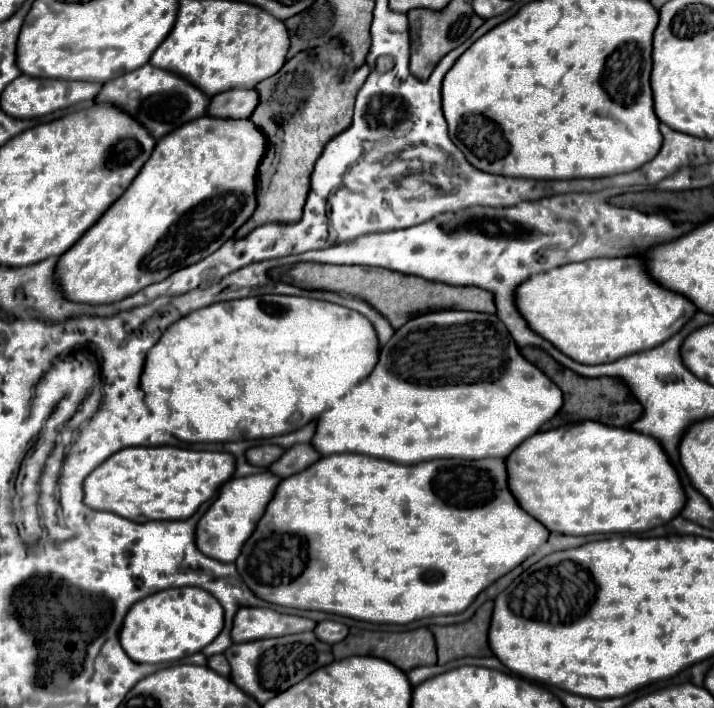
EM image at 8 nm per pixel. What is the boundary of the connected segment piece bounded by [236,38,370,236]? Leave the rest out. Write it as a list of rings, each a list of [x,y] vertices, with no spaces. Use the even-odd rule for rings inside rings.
[[[330,38],[316,48],[296,54],[280,68],[280,72],[256,86],[260,104],[250,120],[266,134],[268,152],[258,168],[258,208],[254,216],[236,232],[236,236],[246,236],[266,222],[290,224],[302,218],[314,164],[324,146],[352,124],[356,92],[370,72],[368,64],[362,64],[354,72],[346,72],[344,68],[348,66],[348,48],[340,38]]]

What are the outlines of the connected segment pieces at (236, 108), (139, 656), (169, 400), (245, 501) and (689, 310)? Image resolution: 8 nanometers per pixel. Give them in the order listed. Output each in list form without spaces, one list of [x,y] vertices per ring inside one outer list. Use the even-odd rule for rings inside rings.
[[[232,88],[220,96],[212,96],[208,114],[226,116],[226,118],[248,118],[256,108],[256,90],[254,88]]]
[[[168,588],[136,602],[122,624],[120,644],[134,662],[162,664],[176,662],[208,646],[224,626],[220,602],[200,588]]]
[[[264,294],[210,304],[170,324],[148,350],[140,388],[150,412],[164,420],[180,442],[262,440],[290,434],[316,420],[328,400],[342,398],[366,378],[378,362],[378,338],[372,324],[344,306],[302,296]]]
[[[260,472],[260,474],[228,480],[228,484],[220,488],[218,498],[212,502],[208,512],[196,524],[196,548],[214,560],[234,562],[236,556],[240,554],[242,544],[254,532],[256,522],[264,514],[266,504],[272,500],[278,482],[280,478],[274,476],[272,472]]]
[[[636,256],[596,258],[596,260],[586,260],[586,262],[578,262],[578,264],[566,264],[566,266],[560,266],[560,268],[552,268],[552,272],[540,272],[540,276],[532,276],[532,280],[524,280],[524,284],[520,288],[516,288],[516,308],[520,308],[520,316],[524,316],[524,320],[528,320],[528,324],[532,324],[532,330],[536,334],[544,336],[544,340],[548,338],[560,352],[564,352],[568,358],[572,358],[572,360],[576,360],[580,364],[606,364],[606,362],[618,360],[620,356],[628,356],[632,352],[650,350],[650,348],[662,344],[664,340],[668,340],[672,334],[676,334],[696,312],[696,308],[692,308],[690,300],[686,300],[684,296],[654,284],[654,280],[646,272],[644,262],[640,258],[636,258]]]

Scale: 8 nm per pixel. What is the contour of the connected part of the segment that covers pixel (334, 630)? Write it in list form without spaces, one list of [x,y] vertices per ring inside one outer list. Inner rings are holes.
[[[324,620],[314,628],[314,634],[318,640],[324,640],[326,644],[336,644],[336,642],[342,642],[346,638],[348,628],[342,622]]]

